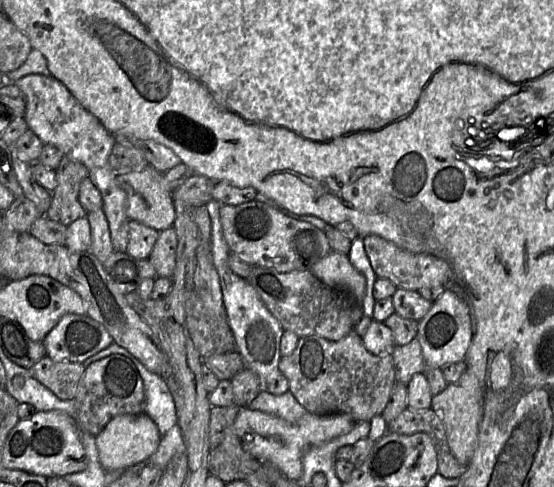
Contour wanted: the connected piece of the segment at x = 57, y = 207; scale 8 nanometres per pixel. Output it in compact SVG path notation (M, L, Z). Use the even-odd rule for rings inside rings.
M63 157L56 169L57 186L45 217L64 226L86 217L87 211L79 202L79 187L88 177L87 168L80 162Z

